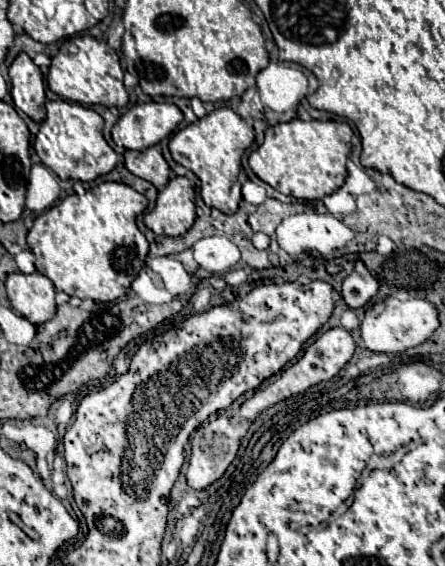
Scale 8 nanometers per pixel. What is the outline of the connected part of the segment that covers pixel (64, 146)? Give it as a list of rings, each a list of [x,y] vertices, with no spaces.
[[[46,101],[46,121],[40,125],[40,131],[34,141],[34,149],[42,163],[52,169],[62,181],[78,179],[78,181],[94,181],[100,175],[110,173],[116,163],[118,155],[106,143],[102,135],[104,119],[88,107],[68,101]]]

